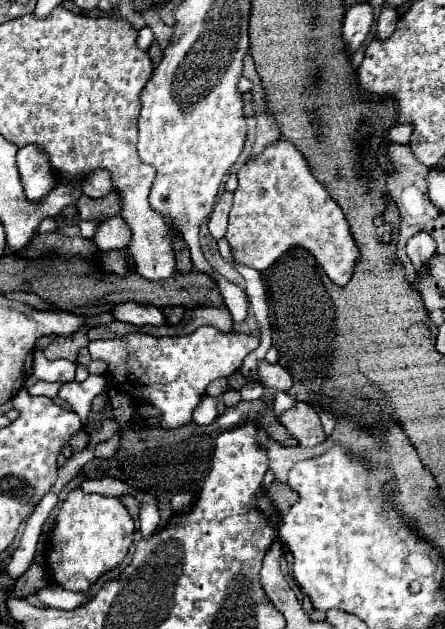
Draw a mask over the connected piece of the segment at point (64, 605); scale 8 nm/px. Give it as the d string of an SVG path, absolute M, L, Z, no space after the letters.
M50 583L50 585L42 587L42 589L38 589L36 595L38 595L38 599L40 599L44 605L56 607L56 609L64 609L64 611L76 609L76 607L86 605L86 603L90 601L88 595L84 595L84 593L74 593L74 591L66 591L66 589L62 589L60 585L56 585L56 583Z

